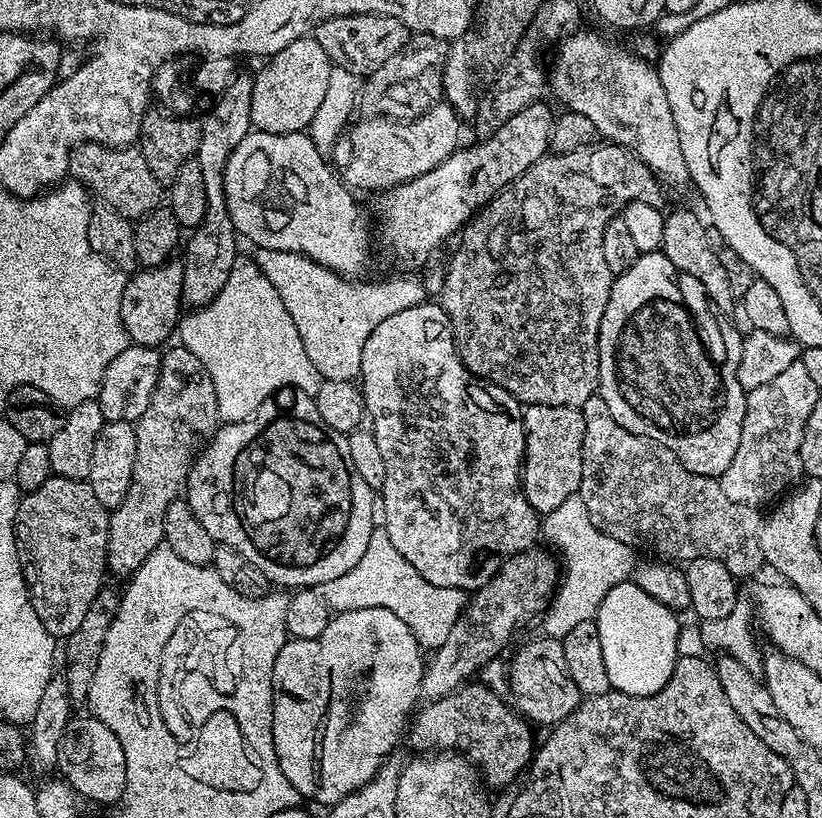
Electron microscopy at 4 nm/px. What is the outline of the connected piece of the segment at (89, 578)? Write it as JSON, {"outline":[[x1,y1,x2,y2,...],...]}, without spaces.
{"outline":[[52,475,49,480,42,482,38,490,23,493,19,497,16,506,16,517,14,526,16,527,16,551,20,554,20,567,24,569,24,578,28,586,28,594,32,601,32,608,38,614,40,624,46,626,50,635,57,638,67,638,78,630,78,625,82,623,82,618,86,618,86,610,90,610,90,602,100,593,101,588,105,587,106,569,108,566,108,518,109,509,98,502,98,497,94,495,94,490,88,484,87,480,75,480,74,478,62,478,61,476]]}

